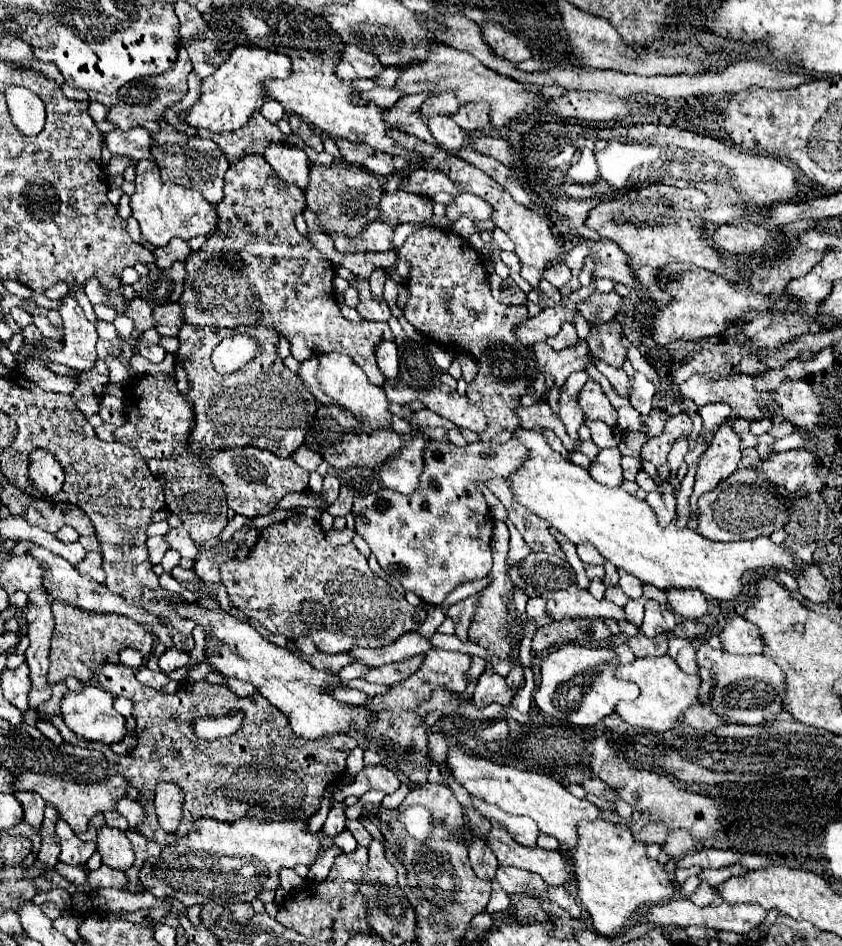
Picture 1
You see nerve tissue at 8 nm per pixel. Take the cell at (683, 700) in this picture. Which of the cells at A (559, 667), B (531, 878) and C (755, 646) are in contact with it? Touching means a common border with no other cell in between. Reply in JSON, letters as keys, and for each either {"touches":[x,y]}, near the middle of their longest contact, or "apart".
{"A":{"touches":[628,681]},"B":"apart","C":"apart"}

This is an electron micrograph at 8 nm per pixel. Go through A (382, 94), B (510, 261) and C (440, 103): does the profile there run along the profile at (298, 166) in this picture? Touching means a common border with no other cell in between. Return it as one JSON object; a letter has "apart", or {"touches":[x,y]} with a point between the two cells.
{"A":"apart","B":"apart","C":"apart"}

